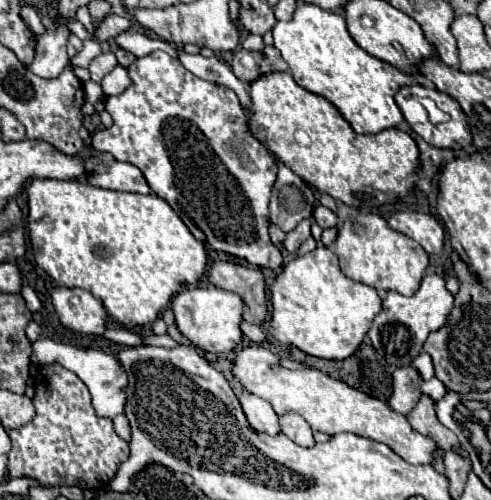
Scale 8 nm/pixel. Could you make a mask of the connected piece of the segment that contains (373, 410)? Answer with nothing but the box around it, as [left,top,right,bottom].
[233,345,437,465]

